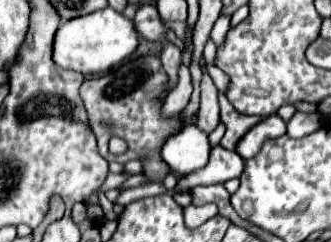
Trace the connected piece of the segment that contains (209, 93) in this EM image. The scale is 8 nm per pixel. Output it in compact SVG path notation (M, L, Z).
M204 69L204 77L200 83L202 95L200 95L200 109L198 109L198 127L204 133L212 133L218 123L220 123L220 115L218 115L218 89L214 85L214 81L210 79L210 75Z

